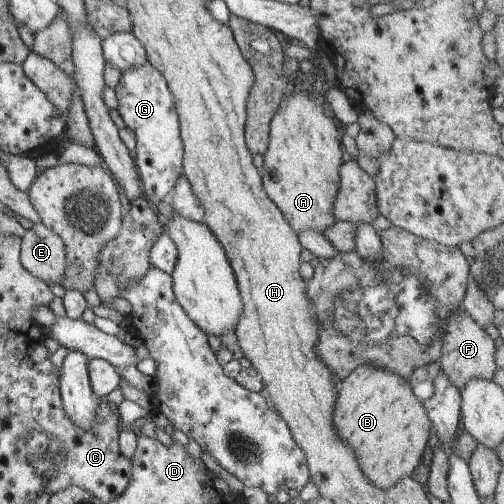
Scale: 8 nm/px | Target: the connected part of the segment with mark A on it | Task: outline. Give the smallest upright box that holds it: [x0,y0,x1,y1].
[261,89,342,234]

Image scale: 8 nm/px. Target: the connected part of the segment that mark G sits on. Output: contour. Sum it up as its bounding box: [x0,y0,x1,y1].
[114,61,184,205]

